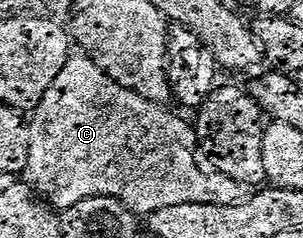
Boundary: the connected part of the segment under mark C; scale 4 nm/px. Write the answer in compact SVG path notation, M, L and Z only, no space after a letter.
M74 54L28 120L29 186L54 209L70 207L87 197L115 197L125 208L141 217L167 209L167 205L235 205L249 198L251 191L246 184L218 171L201 168L196 130L190 124L188 127L179 116L172 115L169 109L119 85L84 54Z

